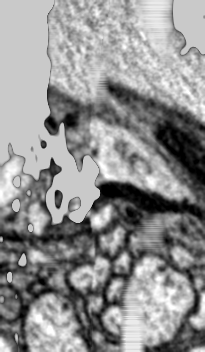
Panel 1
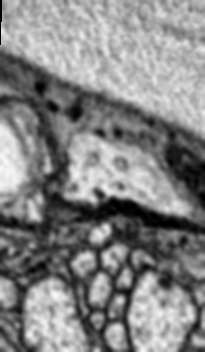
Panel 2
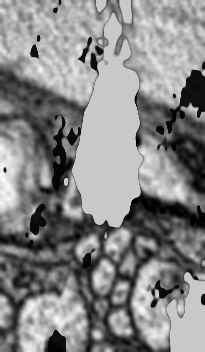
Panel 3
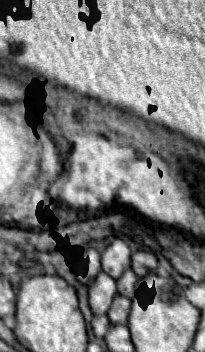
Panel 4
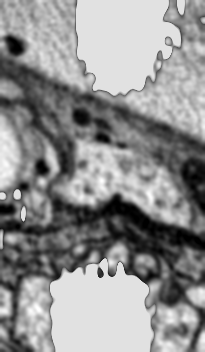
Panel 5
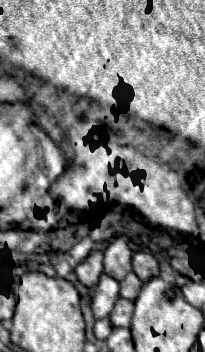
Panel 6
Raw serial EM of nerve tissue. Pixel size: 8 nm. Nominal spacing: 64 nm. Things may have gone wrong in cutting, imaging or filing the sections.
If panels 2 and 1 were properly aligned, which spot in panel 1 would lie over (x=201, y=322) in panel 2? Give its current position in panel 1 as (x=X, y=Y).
(x=200, y=307)

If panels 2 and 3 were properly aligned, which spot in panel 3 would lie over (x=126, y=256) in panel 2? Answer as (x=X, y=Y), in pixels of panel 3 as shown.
(x=128, y=240)

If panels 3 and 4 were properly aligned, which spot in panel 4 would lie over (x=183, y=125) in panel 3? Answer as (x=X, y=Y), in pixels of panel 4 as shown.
(x=181, y=141)

